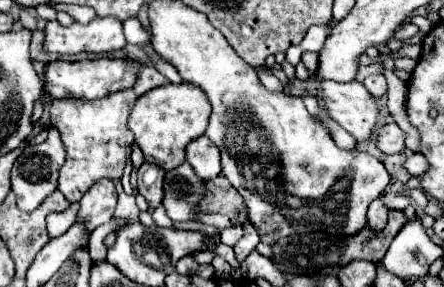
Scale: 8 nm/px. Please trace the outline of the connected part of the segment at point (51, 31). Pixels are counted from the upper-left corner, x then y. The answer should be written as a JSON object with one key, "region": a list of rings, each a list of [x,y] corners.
{"region":[[[94,18],[90,24],[60,26],[58,20],[46,24],[42,50],[46,54],[78,54],[78,52],[112,52],[124,48],[122,22],[116,18]]]}

